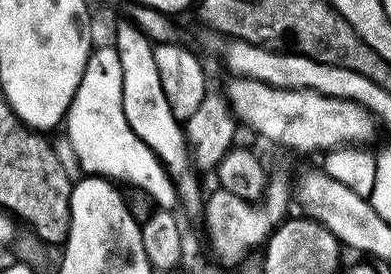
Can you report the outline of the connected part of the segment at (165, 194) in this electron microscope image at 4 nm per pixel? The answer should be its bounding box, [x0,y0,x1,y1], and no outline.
[64,47,179,210]

